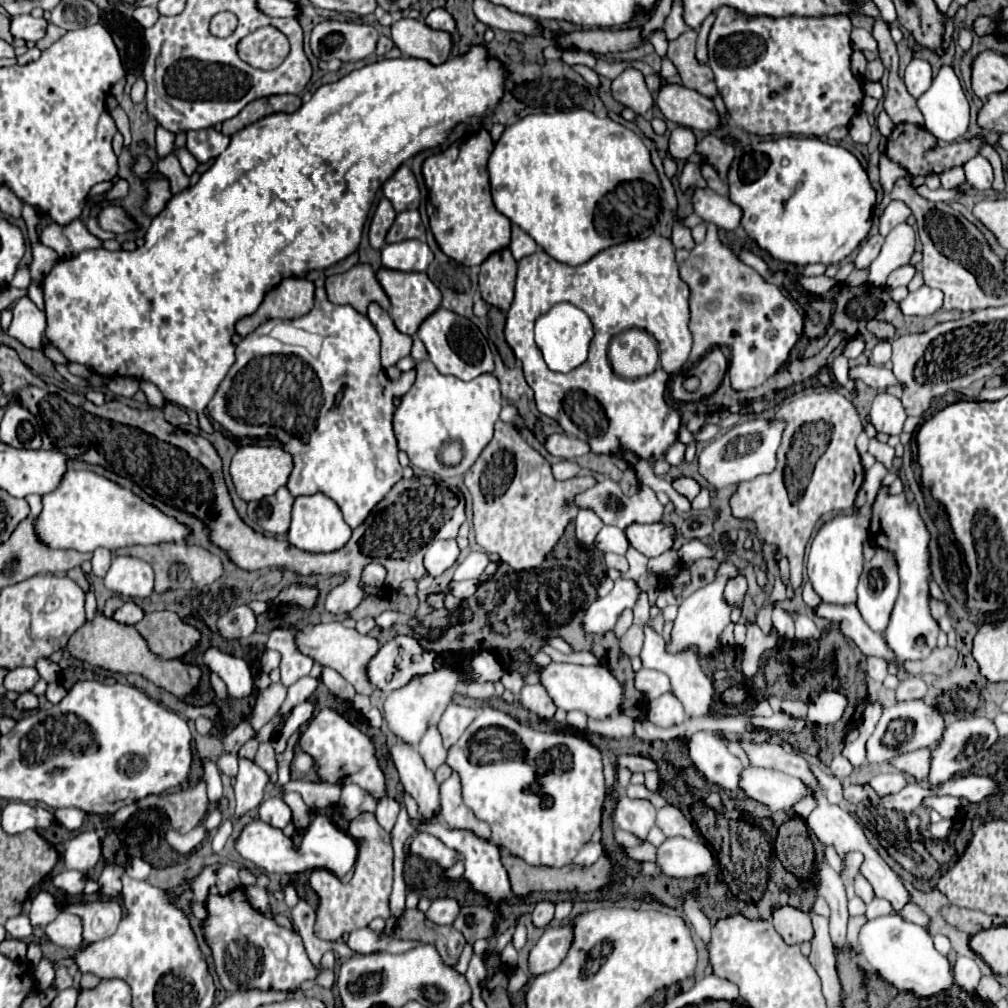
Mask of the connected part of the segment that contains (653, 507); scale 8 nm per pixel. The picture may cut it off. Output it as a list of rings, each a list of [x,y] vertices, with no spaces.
[[[604,479],[604,481],[600,481],[596,487],[584,491],[582,495],[578,495],[578,497],[576,497],[576,505],[578,505],[578,507],[584,507],[584,509],[586,509],[586,507],[594,509],[606,525],[614,525],[614,527],[620,527],[620,529],[626,529],[626,527],[628,527],[630,523],[634,523],[634,521],[636,521],[636,523],[658,523],[658,521],[662,521],[662,517],[664,517],[664,505],[658,501],[656,493],[654,493],[650,487],[640,487],[640,491],[638,491],[636,495],[626,497],[626,495],[620,491],[618,483],[612,481],[612,479]]]

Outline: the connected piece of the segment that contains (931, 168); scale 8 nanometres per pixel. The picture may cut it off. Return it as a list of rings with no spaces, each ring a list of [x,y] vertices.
[[[896,125],[892,135],[888,137],[888,147],[886,147],[886,155],[890,161],[898,163],[900,167],[904,167],[908,173],[912,175],[930,175],[930,173],[942,173],[946,169],[952,169],[952,167],[958,167],[958,165],[964,165],[966,161],[970,161],[970,157],[974,157],[976,153],[980,153],[982,157],[986,157],[992,167],[994,167],[994,185],[992,189],[994,191],[1004,191],[1004,175],[1002,175],[1002,163],[1000,163],[1000,157],[996,153],[996,149],[986,143],[982,137],[972,137],[972,139],[964,139],[964,141],[956,141],[956,143],[948,143],[946,147],[938,147],[936,143],[936,137],[930,135],[924,127],[918,127],[918,125]]]

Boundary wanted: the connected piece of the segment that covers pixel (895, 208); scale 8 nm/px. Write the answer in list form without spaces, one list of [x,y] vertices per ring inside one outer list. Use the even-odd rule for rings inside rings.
[[[890,201],[884,215],[880,217],[880,235],[886,237],[898,223],[904,223],[912,211],[902,201]]]

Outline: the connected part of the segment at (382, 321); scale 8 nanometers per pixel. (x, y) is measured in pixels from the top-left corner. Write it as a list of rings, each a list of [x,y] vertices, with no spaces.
[[[372,303],[368,307],[368,319],[372,321],[382,339],[382,367],[392,367],[398,359],[410,355],[412,337],[400,333],[394,327],[392,317],[378,303]]]

